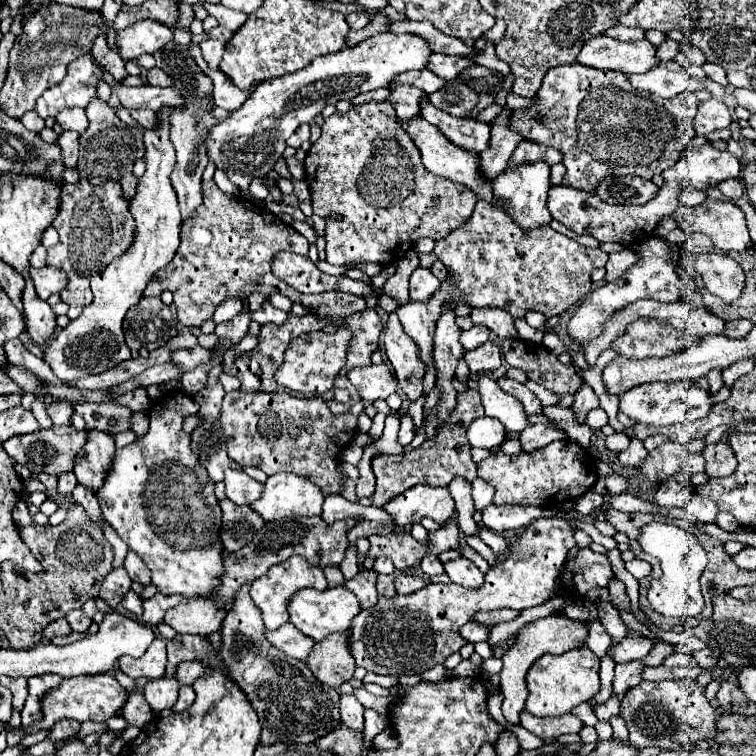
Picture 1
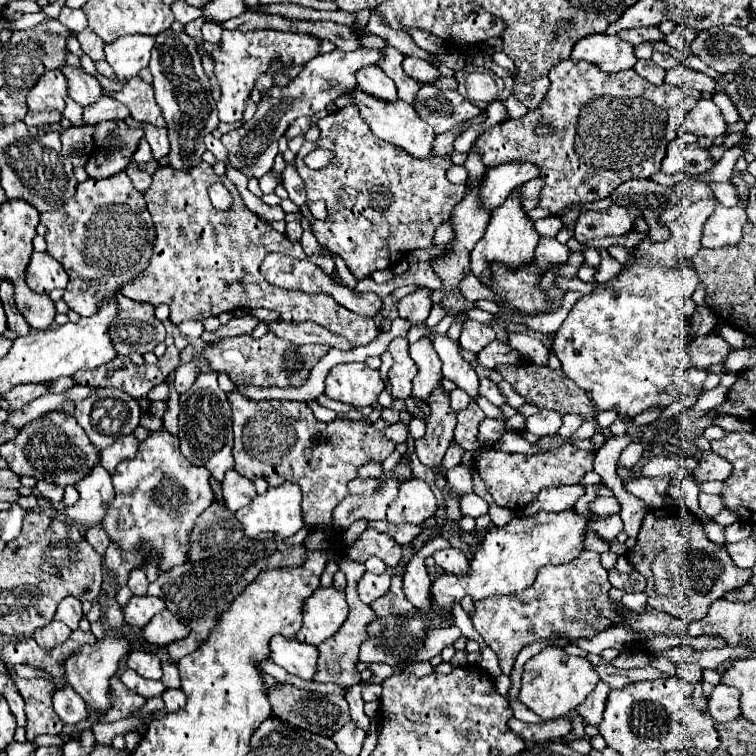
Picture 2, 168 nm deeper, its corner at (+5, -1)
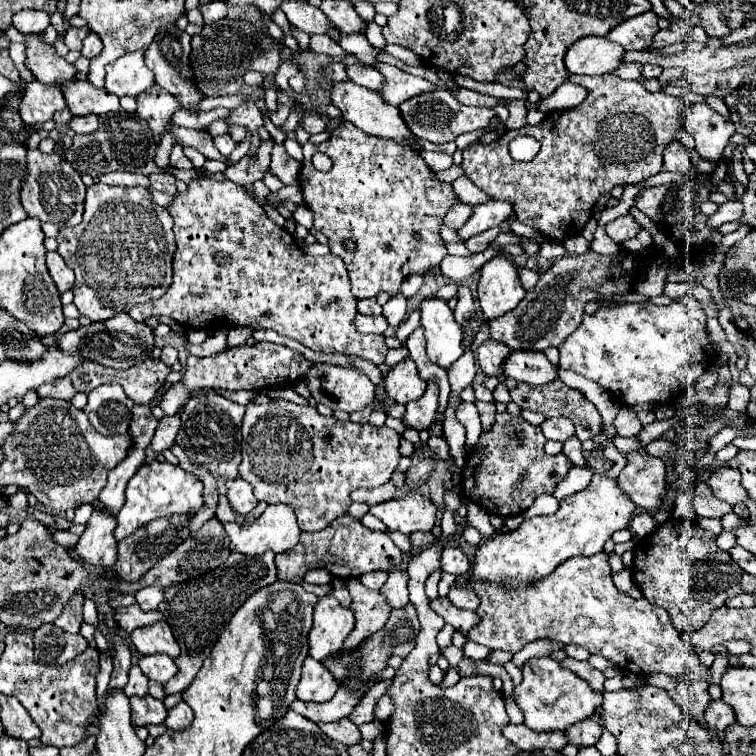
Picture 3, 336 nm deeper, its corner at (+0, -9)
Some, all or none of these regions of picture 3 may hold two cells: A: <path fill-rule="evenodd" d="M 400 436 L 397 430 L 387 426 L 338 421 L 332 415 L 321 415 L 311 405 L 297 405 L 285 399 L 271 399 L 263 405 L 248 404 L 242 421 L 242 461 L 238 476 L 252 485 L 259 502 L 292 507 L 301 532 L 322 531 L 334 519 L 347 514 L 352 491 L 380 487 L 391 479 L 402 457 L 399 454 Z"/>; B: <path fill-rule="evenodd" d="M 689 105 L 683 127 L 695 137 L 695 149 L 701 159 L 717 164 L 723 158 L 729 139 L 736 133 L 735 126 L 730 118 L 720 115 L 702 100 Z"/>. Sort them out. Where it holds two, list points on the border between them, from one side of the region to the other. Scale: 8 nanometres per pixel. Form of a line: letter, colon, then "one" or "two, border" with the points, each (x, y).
A: one
B: one

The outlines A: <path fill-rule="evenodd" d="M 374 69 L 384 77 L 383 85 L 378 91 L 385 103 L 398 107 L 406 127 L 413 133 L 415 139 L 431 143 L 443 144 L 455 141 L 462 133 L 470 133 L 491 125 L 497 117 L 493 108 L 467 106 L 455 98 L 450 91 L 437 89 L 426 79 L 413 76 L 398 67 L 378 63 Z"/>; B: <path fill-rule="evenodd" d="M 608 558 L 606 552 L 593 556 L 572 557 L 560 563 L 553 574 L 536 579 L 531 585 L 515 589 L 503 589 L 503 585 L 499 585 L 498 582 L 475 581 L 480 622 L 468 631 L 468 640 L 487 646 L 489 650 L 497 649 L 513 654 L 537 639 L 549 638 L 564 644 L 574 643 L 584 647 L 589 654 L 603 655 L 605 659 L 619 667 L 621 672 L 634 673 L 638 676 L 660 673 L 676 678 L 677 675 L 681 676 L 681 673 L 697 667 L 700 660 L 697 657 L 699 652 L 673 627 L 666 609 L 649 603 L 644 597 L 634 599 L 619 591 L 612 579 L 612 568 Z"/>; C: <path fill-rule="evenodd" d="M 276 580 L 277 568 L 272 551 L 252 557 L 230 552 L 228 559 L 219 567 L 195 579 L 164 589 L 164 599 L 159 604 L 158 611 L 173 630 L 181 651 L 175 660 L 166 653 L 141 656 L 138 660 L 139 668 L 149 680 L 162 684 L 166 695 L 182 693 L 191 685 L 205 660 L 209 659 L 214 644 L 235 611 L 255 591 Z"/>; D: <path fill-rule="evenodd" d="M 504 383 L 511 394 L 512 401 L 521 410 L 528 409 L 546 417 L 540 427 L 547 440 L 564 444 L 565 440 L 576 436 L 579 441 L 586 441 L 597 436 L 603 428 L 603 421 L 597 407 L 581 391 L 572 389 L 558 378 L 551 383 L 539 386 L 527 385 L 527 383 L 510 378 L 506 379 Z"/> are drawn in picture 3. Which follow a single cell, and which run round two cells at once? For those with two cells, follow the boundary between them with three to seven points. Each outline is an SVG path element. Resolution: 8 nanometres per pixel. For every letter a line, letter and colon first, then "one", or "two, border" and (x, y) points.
A: two, border (434, 89), (421, 94), (415, 94), (401, 102), (398, 106)
B: one
C: two, border (175, 660), (177, 672), (167, 682), (162, 684)
D: two, border (546, 418), (551, 416), (566, 417), (573, 424), (576, 435)

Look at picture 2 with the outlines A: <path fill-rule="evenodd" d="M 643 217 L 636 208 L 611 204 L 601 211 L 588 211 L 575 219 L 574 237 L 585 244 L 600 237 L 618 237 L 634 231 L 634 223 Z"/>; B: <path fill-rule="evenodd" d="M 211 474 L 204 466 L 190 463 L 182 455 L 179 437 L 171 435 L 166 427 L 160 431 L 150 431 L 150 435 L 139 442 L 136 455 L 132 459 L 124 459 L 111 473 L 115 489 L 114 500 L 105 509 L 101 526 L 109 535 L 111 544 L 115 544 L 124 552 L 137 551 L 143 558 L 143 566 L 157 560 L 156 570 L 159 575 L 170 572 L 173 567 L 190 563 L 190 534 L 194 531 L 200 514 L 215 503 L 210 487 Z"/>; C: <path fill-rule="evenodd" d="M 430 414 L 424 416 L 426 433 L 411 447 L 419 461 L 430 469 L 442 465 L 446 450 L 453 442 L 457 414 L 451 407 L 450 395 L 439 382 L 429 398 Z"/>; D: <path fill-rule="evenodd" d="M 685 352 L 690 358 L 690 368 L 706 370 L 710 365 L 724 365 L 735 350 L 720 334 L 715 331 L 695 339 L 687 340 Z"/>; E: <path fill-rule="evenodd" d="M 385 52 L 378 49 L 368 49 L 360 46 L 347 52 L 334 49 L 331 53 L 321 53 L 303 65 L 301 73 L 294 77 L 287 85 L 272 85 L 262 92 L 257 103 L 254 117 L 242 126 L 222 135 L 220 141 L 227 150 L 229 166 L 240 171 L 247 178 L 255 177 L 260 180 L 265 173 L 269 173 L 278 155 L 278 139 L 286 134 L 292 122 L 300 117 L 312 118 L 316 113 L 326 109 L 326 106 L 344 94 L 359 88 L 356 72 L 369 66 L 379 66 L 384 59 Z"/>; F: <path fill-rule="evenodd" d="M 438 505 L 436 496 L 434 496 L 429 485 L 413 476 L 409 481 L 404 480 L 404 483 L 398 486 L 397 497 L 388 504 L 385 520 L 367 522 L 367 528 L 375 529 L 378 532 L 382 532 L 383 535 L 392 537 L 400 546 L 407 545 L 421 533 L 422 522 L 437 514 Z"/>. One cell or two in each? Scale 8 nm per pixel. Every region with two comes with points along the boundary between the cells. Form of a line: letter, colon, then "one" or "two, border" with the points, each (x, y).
A: one
B: one
C: one
D: one
E: one
F: two, border (385, 520), (396, 524), (413, 523), (420, 526)

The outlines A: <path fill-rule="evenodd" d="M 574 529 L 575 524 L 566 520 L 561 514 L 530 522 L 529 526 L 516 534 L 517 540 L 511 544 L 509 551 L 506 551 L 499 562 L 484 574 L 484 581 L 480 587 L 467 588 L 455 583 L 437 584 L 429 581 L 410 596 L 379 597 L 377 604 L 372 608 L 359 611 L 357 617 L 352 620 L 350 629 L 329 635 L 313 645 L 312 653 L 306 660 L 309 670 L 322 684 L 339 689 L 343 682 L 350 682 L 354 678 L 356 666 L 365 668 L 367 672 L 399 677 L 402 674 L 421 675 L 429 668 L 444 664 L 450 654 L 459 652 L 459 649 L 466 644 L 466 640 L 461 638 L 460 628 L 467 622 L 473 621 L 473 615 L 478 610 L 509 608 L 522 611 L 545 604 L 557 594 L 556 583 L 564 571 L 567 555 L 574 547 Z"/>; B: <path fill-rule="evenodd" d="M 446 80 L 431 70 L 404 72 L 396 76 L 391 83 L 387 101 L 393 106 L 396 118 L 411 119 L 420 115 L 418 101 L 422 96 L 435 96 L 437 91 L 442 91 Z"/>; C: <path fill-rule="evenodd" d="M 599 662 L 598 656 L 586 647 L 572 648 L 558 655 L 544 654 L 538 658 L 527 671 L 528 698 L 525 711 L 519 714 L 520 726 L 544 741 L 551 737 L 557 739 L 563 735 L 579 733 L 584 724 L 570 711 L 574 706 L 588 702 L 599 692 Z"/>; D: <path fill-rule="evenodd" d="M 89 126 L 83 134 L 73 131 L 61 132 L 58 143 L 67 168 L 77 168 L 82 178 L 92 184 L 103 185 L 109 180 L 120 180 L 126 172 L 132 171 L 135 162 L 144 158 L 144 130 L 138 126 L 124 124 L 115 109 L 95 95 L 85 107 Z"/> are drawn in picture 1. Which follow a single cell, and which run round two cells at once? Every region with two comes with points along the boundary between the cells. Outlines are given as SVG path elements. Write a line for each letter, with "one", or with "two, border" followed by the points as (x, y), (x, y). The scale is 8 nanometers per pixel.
A: two, border (350, 629), (349, 649), (356, 665)
B: two, border (393, 82), (402, 81), (410, 83), (428, 95)
C: two, border (525, 711), (540, 717), (569, 713)
D: two, border (80, 135), (77, 140), (76, 167)

